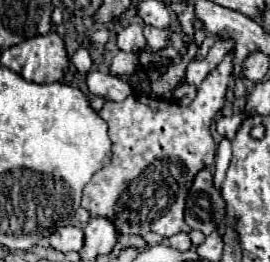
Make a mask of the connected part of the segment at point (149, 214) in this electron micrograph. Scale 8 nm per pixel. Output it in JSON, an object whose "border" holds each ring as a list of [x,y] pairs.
{"border":[[[234,50],[204,78],[194,102],[188,106],[144,94],[132,94],[122,102],[104,104],[100,116],[108,122],[114,154],[110,166],[96,172],[84,188],[82,206],[90,210],[92,218],[110,218],[120,234],[144,234],[146,230],[152,230],[170,238],[182,230],[190,232],[186,222],[182,228],[186,194],[198,170],[214,162],[216,144],[210,136],[210,120],[224,106],[232,70]]]}

